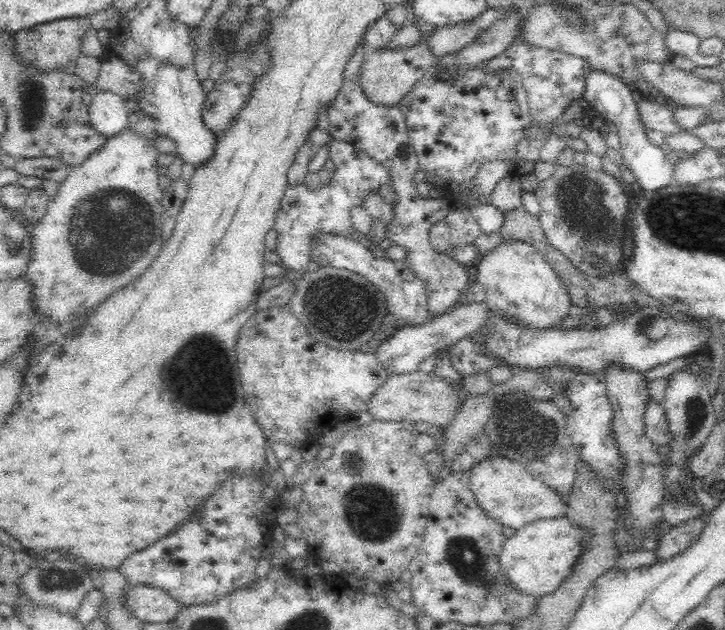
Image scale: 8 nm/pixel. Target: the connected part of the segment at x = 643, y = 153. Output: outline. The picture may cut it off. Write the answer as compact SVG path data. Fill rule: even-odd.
M589 68L584 74L585 90L582 99L586 99L590 108L596 109L604 115L608 122L612 122L619 135L620 151L623 162L630 168L638 181L642 190L660 190L660 188L670 185L673 181L674 164L669 161L659 146L652 144L645 134L646 128L642 126L641 118L634 96L632 96L633 86L620 80L617 76L607 72Z

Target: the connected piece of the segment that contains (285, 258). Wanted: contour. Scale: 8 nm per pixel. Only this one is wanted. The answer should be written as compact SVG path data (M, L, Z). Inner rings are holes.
M332 140L329 158L335 164L330 182L327 185L321 183L318 188L312 189L305 182L289 185L282 197L280 210L276 213L273 226L277 234L275 252L290 270L304 271L312 261L309 253L312 241L322 233L344 235L358 241L356 230L350 222L352 209L363 206L368 193L379 194L383 186L393 186L389 169L350 143Z

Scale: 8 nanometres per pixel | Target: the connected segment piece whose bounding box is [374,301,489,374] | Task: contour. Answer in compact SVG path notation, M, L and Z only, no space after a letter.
M463 302L458 305L452 312L438 317L431 318L422 326L405 326L398 330L388 340L384 340L378 345L374 354L377 362L388 370L388 373L406 374L418 371L418 366L428 357L443 349L450 348L455 342L462 338L472 336L477 329L488 324L487 316L489 307L484 302L470 304Z

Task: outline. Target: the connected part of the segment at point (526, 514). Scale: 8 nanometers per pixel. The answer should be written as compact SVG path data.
M494 454L471 466L471 489L486 514L502 526L520 530L535 520L566 517L565 498L544 481L532 476L526 467L514 459Z

